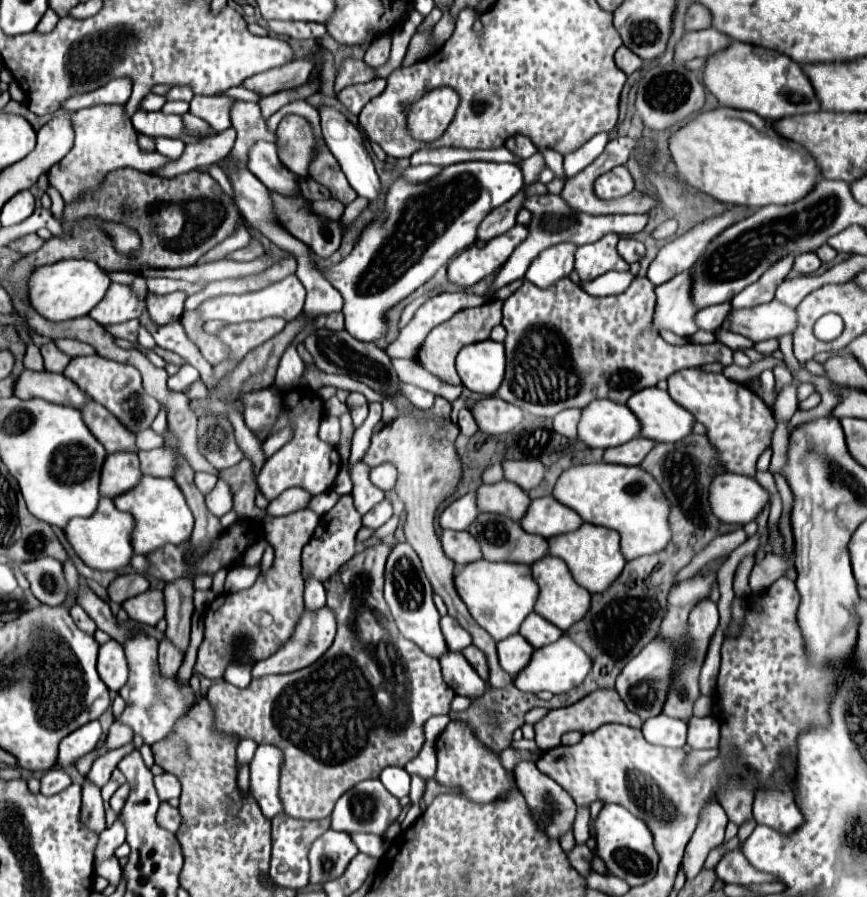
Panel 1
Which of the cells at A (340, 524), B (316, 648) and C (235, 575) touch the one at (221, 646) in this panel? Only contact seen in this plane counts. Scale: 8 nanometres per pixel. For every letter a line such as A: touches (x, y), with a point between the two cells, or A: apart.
A: touches (305, 544)
B: touches (284, 642)
C: touches (244, 588)

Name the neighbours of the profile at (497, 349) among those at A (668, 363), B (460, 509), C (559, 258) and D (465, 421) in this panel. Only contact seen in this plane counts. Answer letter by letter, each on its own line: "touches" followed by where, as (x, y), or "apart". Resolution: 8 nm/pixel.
A: touches (504, 368)
B: apart
C: apart
D: apart

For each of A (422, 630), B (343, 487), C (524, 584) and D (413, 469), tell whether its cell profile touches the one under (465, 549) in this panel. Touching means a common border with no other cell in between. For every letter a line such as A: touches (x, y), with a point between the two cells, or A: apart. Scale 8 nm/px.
A: apart
B: apart
C: touches (470, 562)
D: touches (446, 552)

